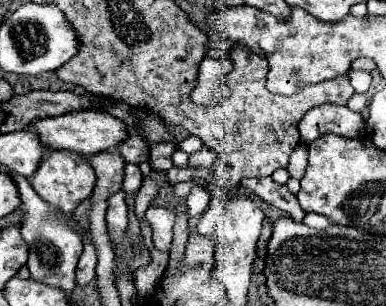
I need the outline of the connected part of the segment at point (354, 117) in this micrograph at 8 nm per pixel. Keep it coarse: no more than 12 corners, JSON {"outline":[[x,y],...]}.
{"outline":[[315,106],[299,122],[305,146],[325,134],[359,138],[347,106]]}

